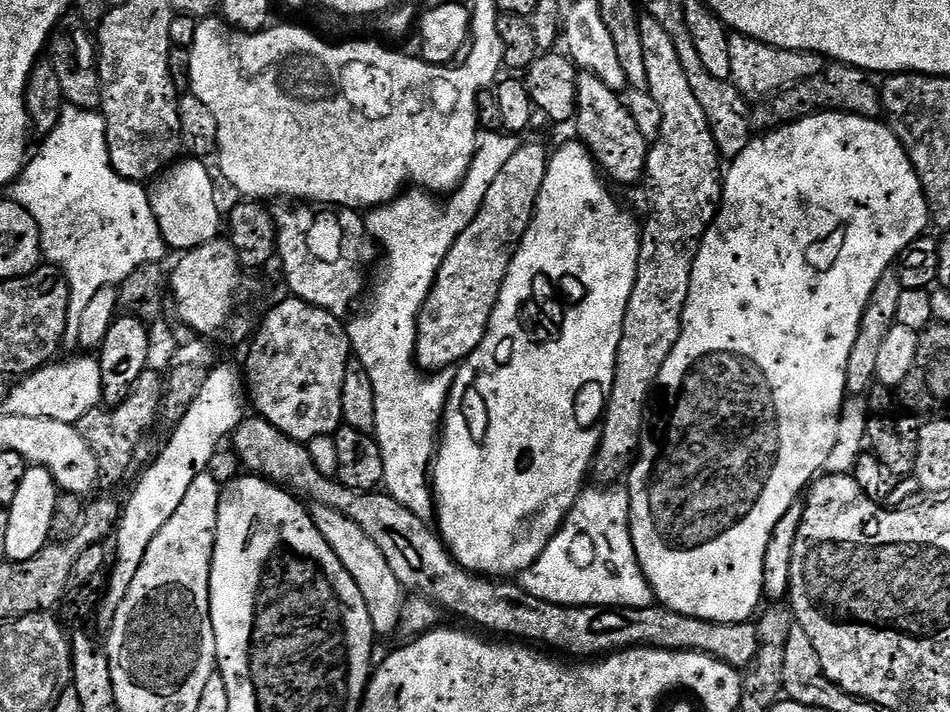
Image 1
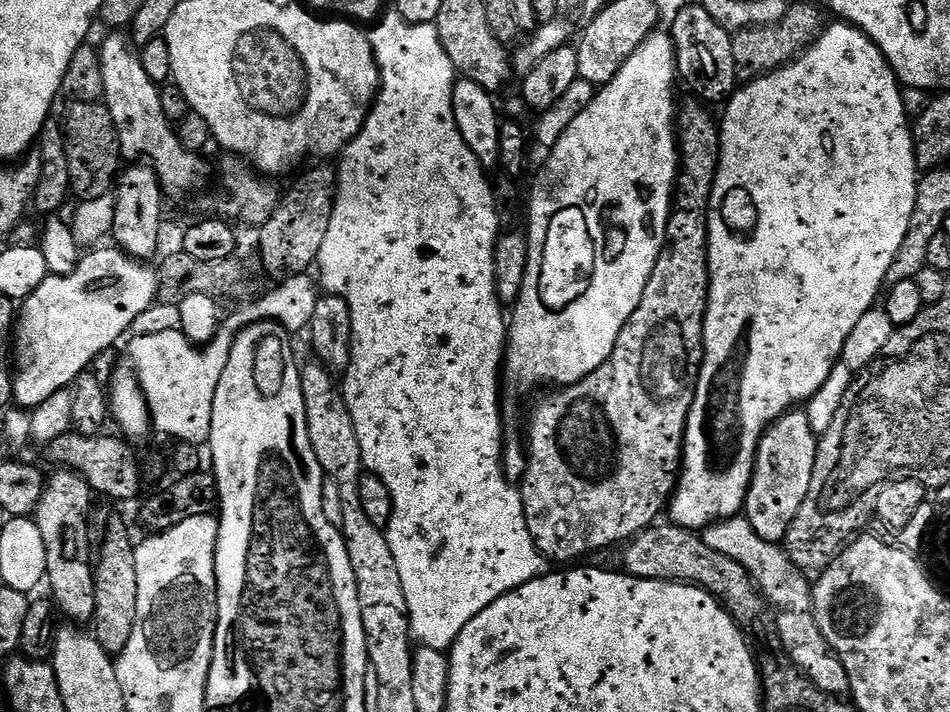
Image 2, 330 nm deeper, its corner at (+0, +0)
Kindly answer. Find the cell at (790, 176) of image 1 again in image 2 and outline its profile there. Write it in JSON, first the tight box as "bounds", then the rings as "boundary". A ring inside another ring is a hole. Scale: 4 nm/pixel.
{"bounds":[670,22,918,530],"boundary":[[[851,22],[835,23],[830,25],[829,28],[827,25],[792,63],[785,64],[782,68],[775,68],[774,71],[766,73],[765,76],[759,76],[757,80],[749,80],[743,86],[737,87],[727,101],[726,107],[728,109],[724,112],[724,121],[721,119],[718,124],[720,130],[720,169],[716,171],[716,181],[712,184],[712,201],[708,203],[708,309],[704,315],[704,361],[700,367],[700,377],[696,383],[694,402],[690,406],[690,414],[684,431],[684,459],[680,466],[676,491],[673,492],[670,501],[671,523],[682,528],[703,530],[718,520],[728,520],[731,516],[738,516],[743,513],[744,499],[748,497],[752,472],[756,469],[756,451],[760,448],[760,442],[763,440],[765,432],[785,412],[791,412],[797,406],[811,400],[813,394],[824,385],[826,378],[830,378],[830,374],[835,370],[836,365],[841,363],[846,338],[850,338],[850,330],[854,330],[854,326],[858,326],[862,314],[866,314],[877,303],[878,297],[885,287],[886,270],[890,270],[890,262],[894,262],[894,254],[898,254],[898,246],[902,246],[902,238],[906,238],[906,230],[910,226],[910,214],[914,214],[914,198],[916,197],[916,181],[918,179],[916,151],[912,149],[910,117],[902,106],[901,85],[898,83],[898,77],[893,74],[891,66],[888,65],[888,59],[884,57],[875,42],[861,28],[856,28]]]}

